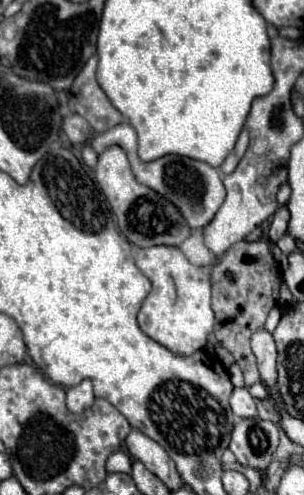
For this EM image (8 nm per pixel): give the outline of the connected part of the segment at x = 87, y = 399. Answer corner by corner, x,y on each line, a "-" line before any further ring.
82,380
78,386
66,390
66,406
74,414
82,414
86,408
92,406
92,402
94,402
94,394
90,380

